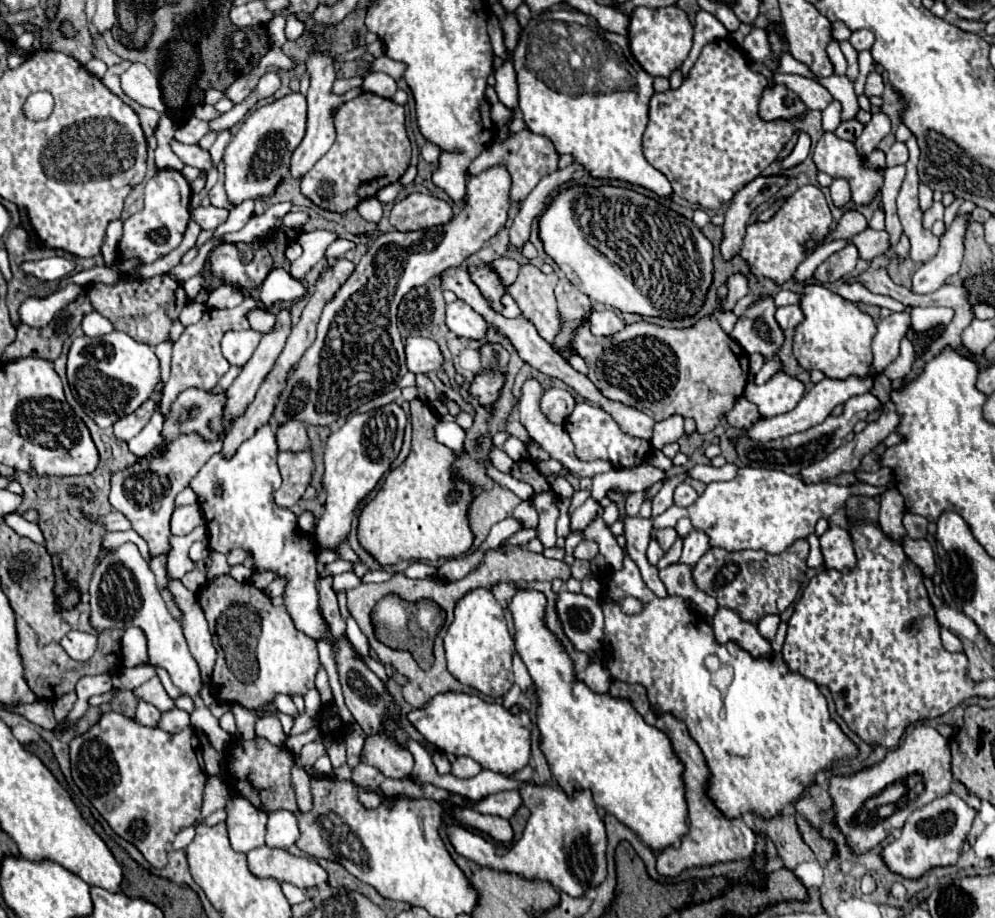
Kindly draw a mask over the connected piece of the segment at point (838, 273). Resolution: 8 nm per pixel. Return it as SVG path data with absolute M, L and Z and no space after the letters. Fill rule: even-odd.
M853 245L833 253L827 261L823 261L815 273L813 273L813 279L815 283L835 283L839 279L843 279L845 275L849 275L853 269L855 269L855 263L857 263L859 255L857 255L857 249Z

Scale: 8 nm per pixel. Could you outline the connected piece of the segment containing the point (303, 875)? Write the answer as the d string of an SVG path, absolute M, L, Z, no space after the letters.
M267 845L247 853L253 875L275 879L279 883L293 883L299 889L309 889L327 883L327 871L311 859L293 857L283 849L269 849Z

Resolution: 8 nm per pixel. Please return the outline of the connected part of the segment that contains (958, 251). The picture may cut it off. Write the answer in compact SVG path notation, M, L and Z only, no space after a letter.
M955 217L953 225L941 235L941 247L939 253L919 267L919 271L913 275L911 291L917 295L933 293L937 291L951 275L959 273L961 259L963 259L963 237L967 229L969 217Z

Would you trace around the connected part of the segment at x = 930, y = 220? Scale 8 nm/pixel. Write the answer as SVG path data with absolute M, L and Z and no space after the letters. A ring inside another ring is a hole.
M935 201L933 203L933 207L923 215L923 223L925 223L925 227L927 229L931 229L931 225L935 223L935 221L939 221L939 219L943 219L943 203L941 201Z

